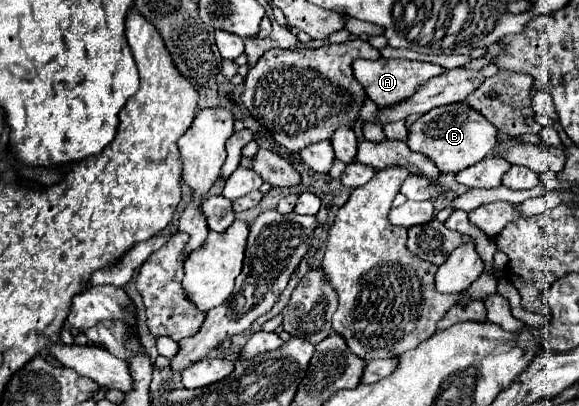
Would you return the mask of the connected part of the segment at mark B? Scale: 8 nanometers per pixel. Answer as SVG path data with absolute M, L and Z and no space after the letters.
M455 102L447 106L439 106L435 110L429 110L423 114L411 128L407 144L413 152L429 156L435 166L447 174L447 172L461 172L485 156L493 154L493 148L497 144L499 130L477 110L473 110L467 102Z

